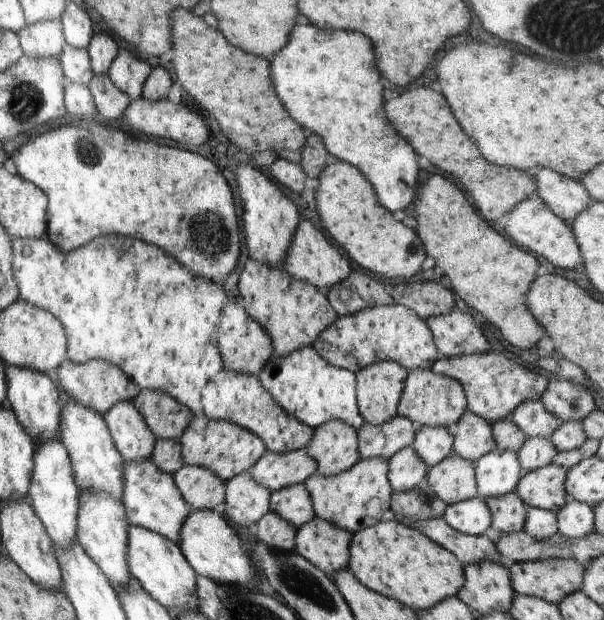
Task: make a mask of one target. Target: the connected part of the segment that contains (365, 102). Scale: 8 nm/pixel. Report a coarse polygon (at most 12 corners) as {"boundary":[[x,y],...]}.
{"boundary":[[295,24],[271,81],[386,210],[418,154],[386,118],[372,42]]}

